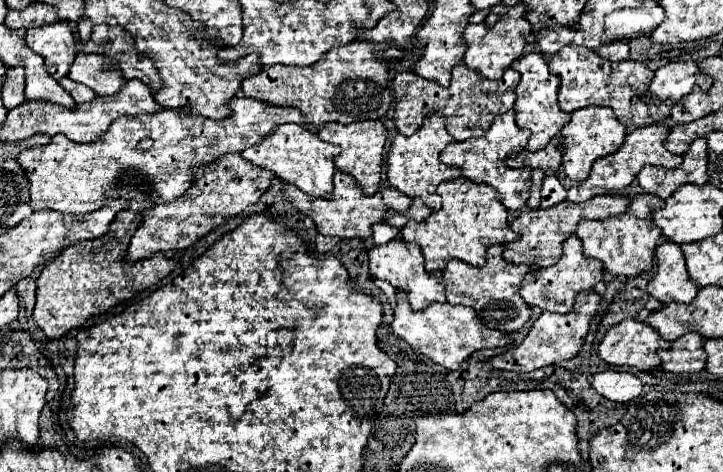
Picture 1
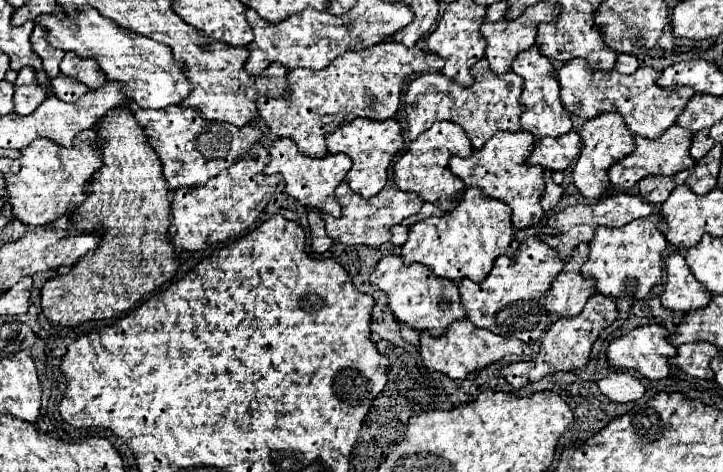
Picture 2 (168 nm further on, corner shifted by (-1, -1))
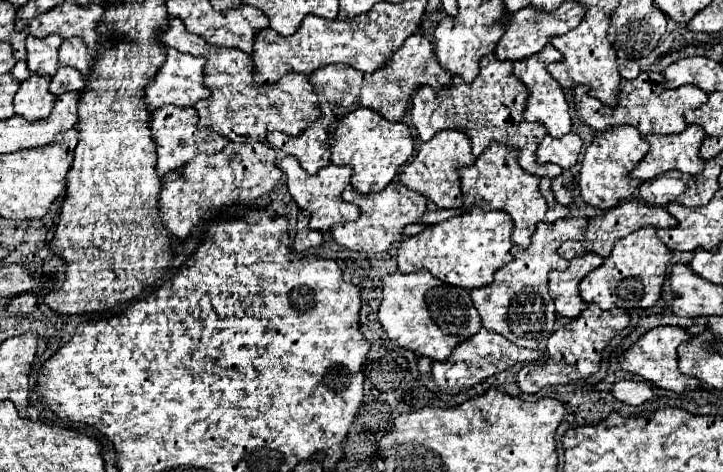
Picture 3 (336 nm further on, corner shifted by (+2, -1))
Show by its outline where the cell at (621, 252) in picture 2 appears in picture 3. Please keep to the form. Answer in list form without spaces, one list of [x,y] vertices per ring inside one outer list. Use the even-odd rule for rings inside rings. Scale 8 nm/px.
[[[651,225],[645,229],[637,229],[625,235],[625,239],[621,237],[613,245],[611,255],[605,257],[603,265],[583,277],[583,281],[579,283],[579,293],[585,303],[597,303],[601,309],[611,309],[613,305],[621,309],[647,309],[655,305],[661,295],[669,259],[669,249],[657,239]]]

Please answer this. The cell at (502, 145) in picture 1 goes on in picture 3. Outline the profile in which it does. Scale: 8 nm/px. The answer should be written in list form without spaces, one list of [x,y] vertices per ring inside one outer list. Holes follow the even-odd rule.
[[[493,141],[485,149],[485,153],[477,157],[477,161],[473,165],[461,167],[457,173],[461,179],[463,209],[469,211],[473,205],[477,205],[485,211],[493,211],[493,209],[507,211],[511,215],[511,219],[515,221],[513,235],[511,235],[513,243],[527,247],[537,223],[543,221],[543,215],[547,211],[547,203],[545,203],[545,197],[539,193],[541,179],[537,175],[525,173],[519,167],[517,149],[513,149],[511,145],[501,145],[501,143]]]

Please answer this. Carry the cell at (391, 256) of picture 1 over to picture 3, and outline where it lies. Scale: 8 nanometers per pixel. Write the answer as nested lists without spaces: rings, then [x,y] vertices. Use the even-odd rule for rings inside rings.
[[[425,269],[409,275],[395,271],[385,275],[381,285],[383,301],[379,307],[379,321],[395,343],[411,349],[415,355],[427,355],[443,361],[457,343],[481,329],[479,313],[471,303],[471,291],[445,285]]]

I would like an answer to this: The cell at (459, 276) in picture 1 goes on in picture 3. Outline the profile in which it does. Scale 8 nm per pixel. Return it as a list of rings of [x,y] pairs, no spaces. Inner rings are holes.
[[[585,215],[567,217],[555,223],[539,223],[529,247],[513,245],[513,261],[495,273],[491,285],[477,287],[471,291],[471,299],[475,309],[481,315],[481,323],[485,329],[501,333],[505,339],[513,341],[519,347],[537,349],[541,341],[545,341],[553,333],[555,325],[555,307],[547,293],[547,275],[551,269],[567,269],[569,261],[557,255],[557,247],[567,239],[583,239]]]

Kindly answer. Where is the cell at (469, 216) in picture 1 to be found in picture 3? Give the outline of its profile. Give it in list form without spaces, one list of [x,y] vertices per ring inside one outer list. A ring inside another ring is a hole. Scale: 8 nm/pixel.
[[[473,207],[471,211],[465,211],[465,213],[461,213],[453,219],[447,219],[447,221],[437,223],[437,225],[429,225],[413,237],[401,239],[401,243],[397,247],[399,271],[401,273],[413,273],[413,271],[419,271],[419,269],[427,269],[433,277],[441,279],[443,283],[455,285],[455,287],[475,289],[475,287],[489,285],[493,281],[495,271],[501,269],[505,263],[509,263],[513,259],[513,255],[511,255],[511,247],[513,247],[511,231],[513,231],[513,219],[509,217],[509,213],[505,213],[505,211],[485,213],[483,209]]]

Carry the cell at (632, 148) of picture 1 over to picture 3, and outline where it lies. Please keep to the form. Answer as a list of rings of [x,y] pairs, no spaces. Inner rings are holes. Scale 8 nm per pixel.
[[[687,125],[683,133],[672,135],[647,135],[649,151],[629,173],[635,179],[653,179],[665,171],[677,169],[683,173],[701,173],[705,161],[699,157],[699,147],[703,143],[705,131],[699,125]]]

